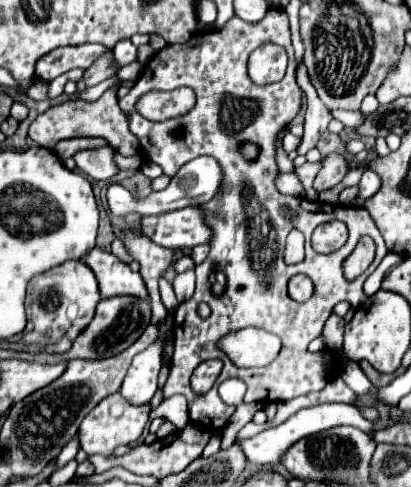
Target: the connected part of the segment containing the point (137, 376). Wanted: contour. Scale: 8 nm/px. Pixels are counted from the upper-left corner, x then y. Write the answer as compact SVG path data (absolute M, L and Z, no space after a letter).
M156 342L132 360L132 366L128 368L128 374L120 388L120 394L122 398L126 398L126 402L132 402L134 406L142 406L154 396L156 380L160 372L160 354L162 348L160 342Z

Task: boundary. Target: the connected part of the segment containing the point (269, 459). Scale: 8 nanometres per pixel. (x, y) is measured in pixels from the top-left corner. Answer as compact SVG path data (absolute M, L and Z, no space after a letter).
M320 404L320 406L312 406L312 408L304 408L304 410L296 412L292 418L288 418L286 422L282 422L276 428L268 428L268 430L260 432L254 438L242 440L242 450L244 450L244 454L248 456L250 462L258 464L260 468L272 470L278 464L282 464L282 456L292 446L292 442L298 442L300 438L318 434L318 432L328 430L328 428L334 428L334 426L342 426L342 424L350 424L350 426L356 426L356 428L362 428L364 432L368 432L368 426L372 422L370 420L364 420L360 416L360 412L354 406L350 406L350 404Z

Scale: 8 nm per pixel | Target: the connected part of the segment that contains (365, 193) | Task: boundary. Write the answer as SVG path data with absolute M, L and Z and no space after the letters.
M364 170L362 178L360 178L360 184L358 184L358 188L360 188L360 192L358 192L358 198L364 198L364 200L368 200L370 196L374 196L374 194L378 192L378 188L380 188L380 178L378 178L378 174L374 174L372 170Z

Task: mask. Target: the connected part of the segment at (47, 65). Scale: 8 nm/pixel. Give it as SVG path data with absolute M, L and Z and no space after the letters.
M80 44L79 46L66 46L52 50L52 54L44 54L40 62L36 62L36 78L44 82L52 82L60 74L78 68L84 64L84 68L90 68L100 56L108 52L106 46L96 44Z

